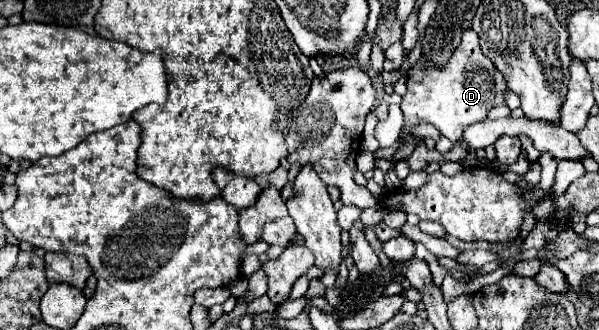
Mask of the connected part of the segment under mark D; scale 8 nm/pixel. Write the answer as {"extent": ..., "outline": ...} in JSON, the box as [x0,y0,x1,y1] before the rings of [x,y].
{"extent":[402,28,506,142],"outline":[[[466,28],[462,32],[460,46],[448,58],[444,68],[432,68],[430,60],[422,56],[410,70],[408,70],[408,92],[402,96],[402,112],[404,112],[404,130],[402,142],[412,142],[410,126],[418,126],[422,122],[434,124],[442,136],[452,142],[458,142],[464,128],[480,122],[488,116],[488,110],[494,106],[506,104],[506,76],[496,72],[496,66],[482,54],[478,44],[478,36],[474,28]]]}

